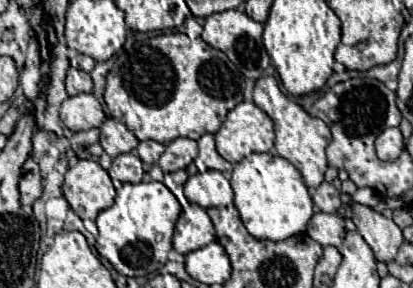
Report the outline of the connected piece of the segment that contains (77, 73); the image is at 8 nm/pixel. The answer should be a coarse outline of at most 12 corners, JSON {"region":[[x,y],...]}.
{"region":[[70,68],[66,74],[68,96],[92,92],[88,72]]}

